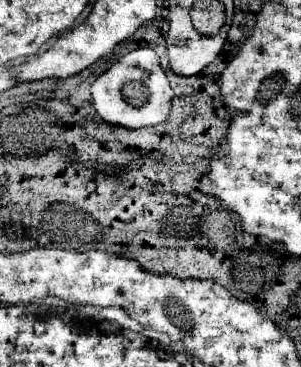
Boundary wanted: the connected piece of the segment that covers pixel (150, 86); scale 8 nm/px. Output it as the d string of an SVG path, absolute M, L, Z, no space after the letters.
M143 47L123 55L109 71L97 77L97 81L91 85L91 97L93 97L93 107L97 109L103 121L127 129L139 129L139 127L159 125L169 117L173 91L159 65L157 53L151 47Z

